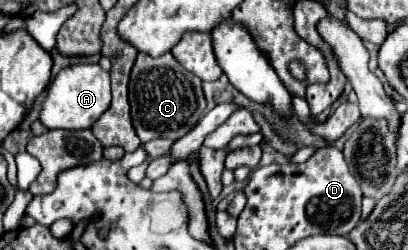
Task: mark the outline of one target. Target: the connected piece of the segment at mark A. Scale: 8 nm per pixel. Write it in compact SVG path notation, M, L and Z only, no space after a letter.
M77 63L61 69L49 85L39 119L47 129L89 129L111 105L109 73L99 65Z

